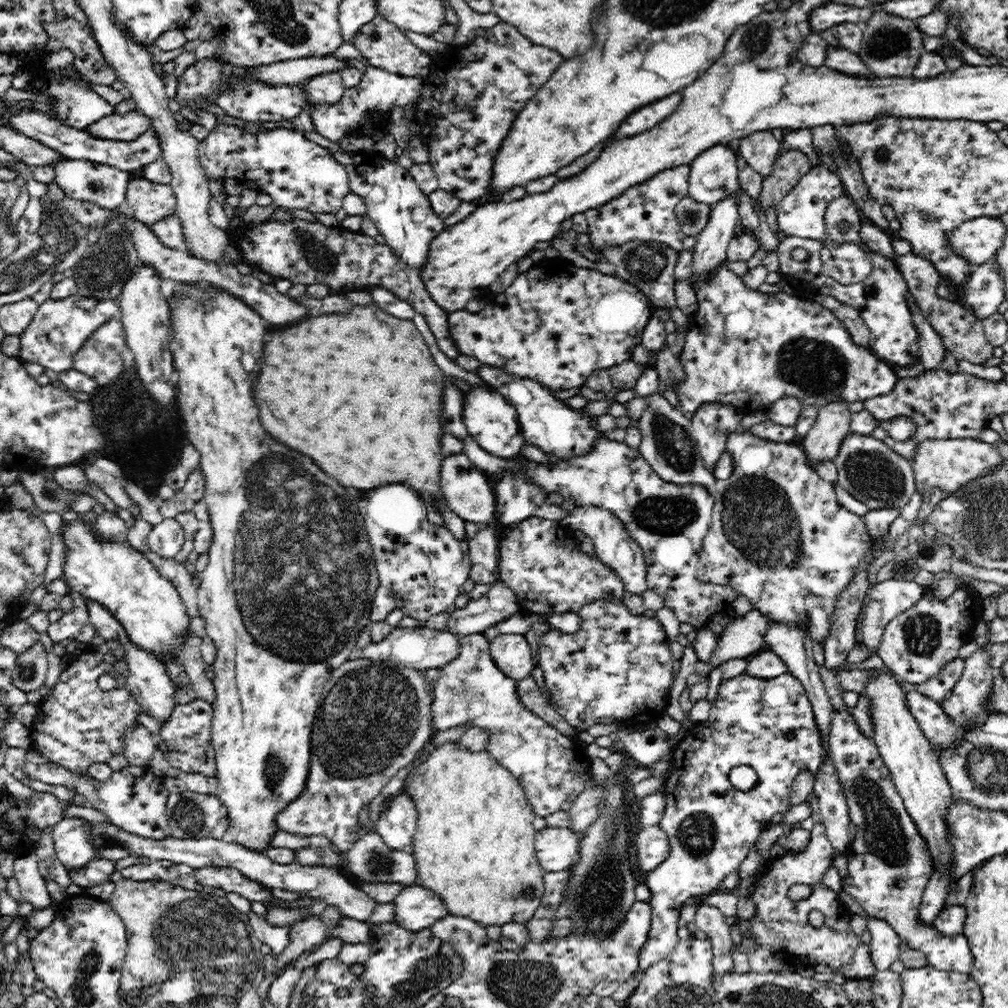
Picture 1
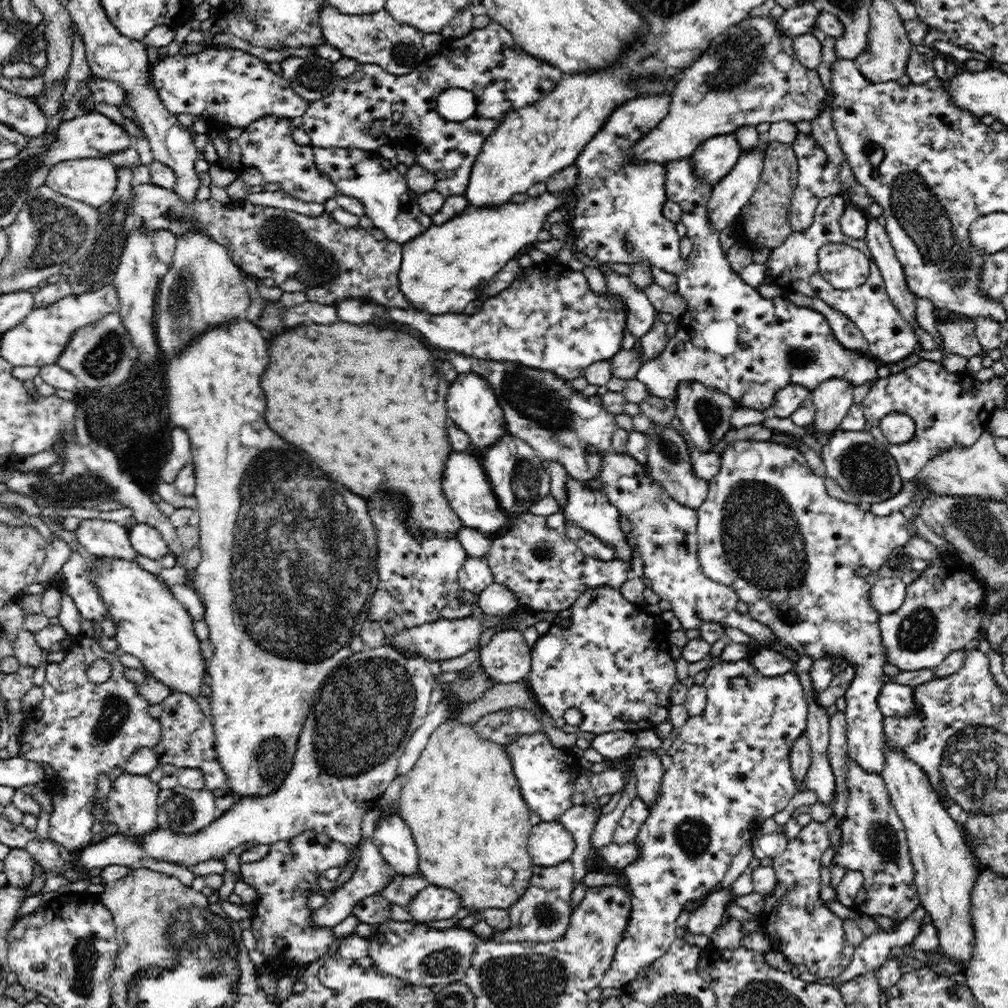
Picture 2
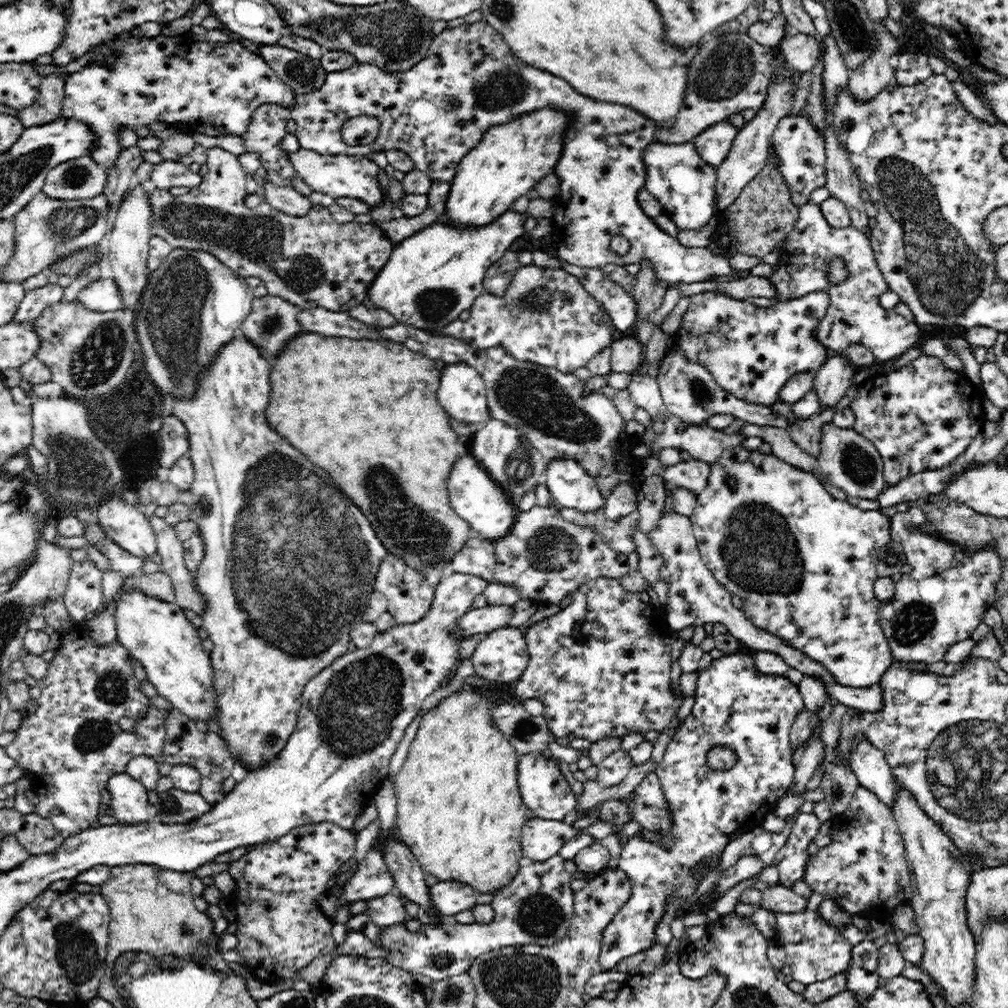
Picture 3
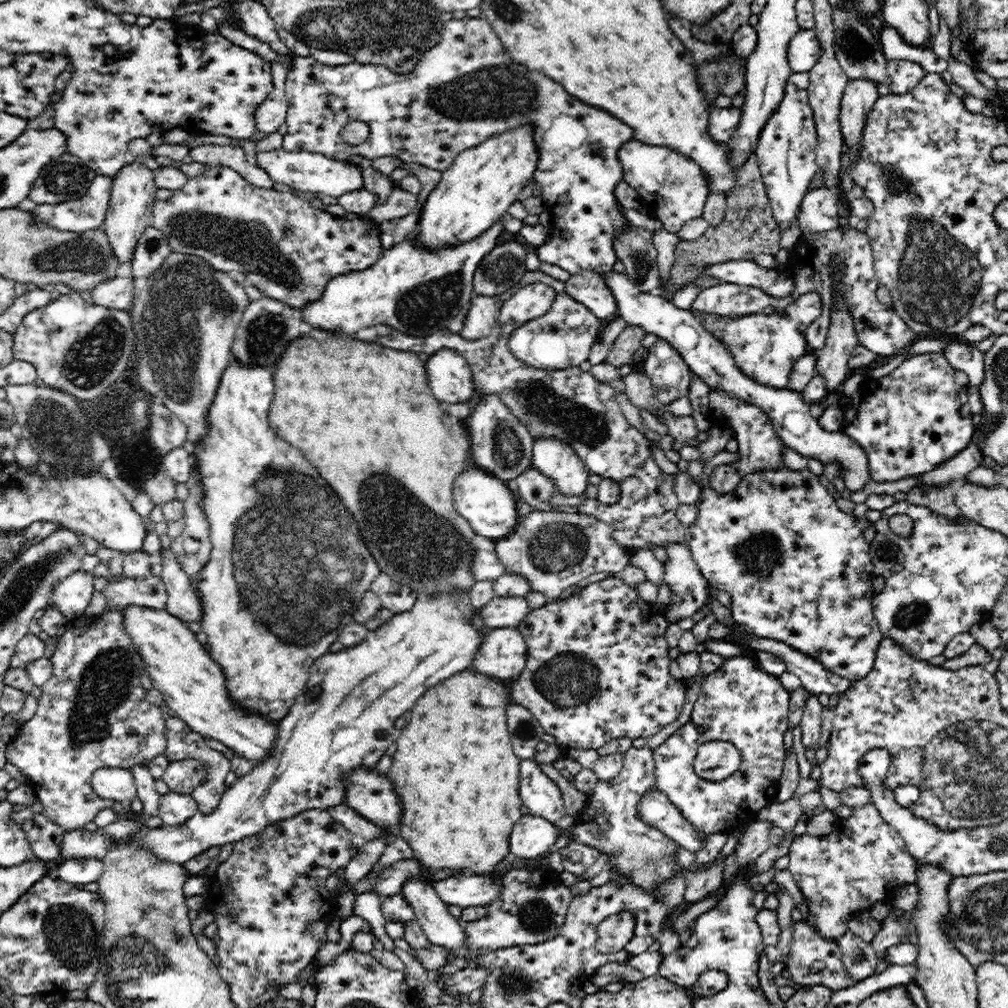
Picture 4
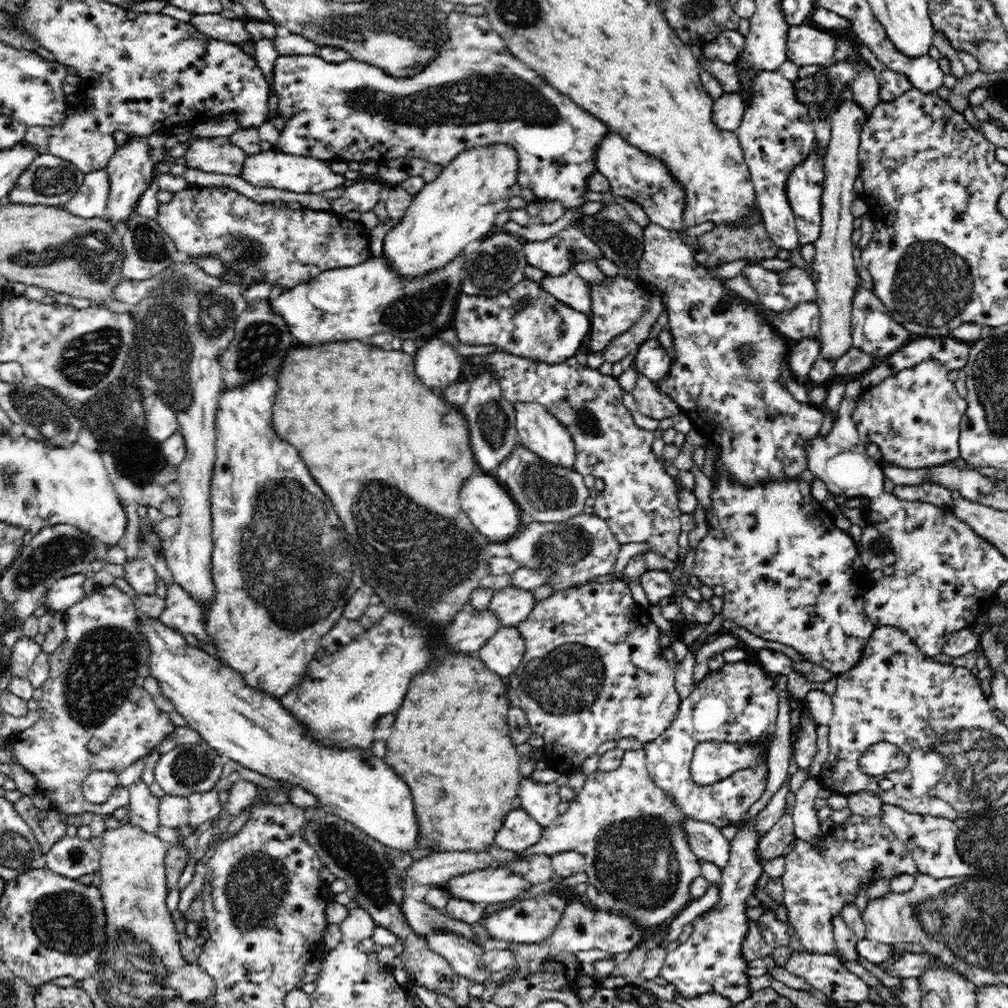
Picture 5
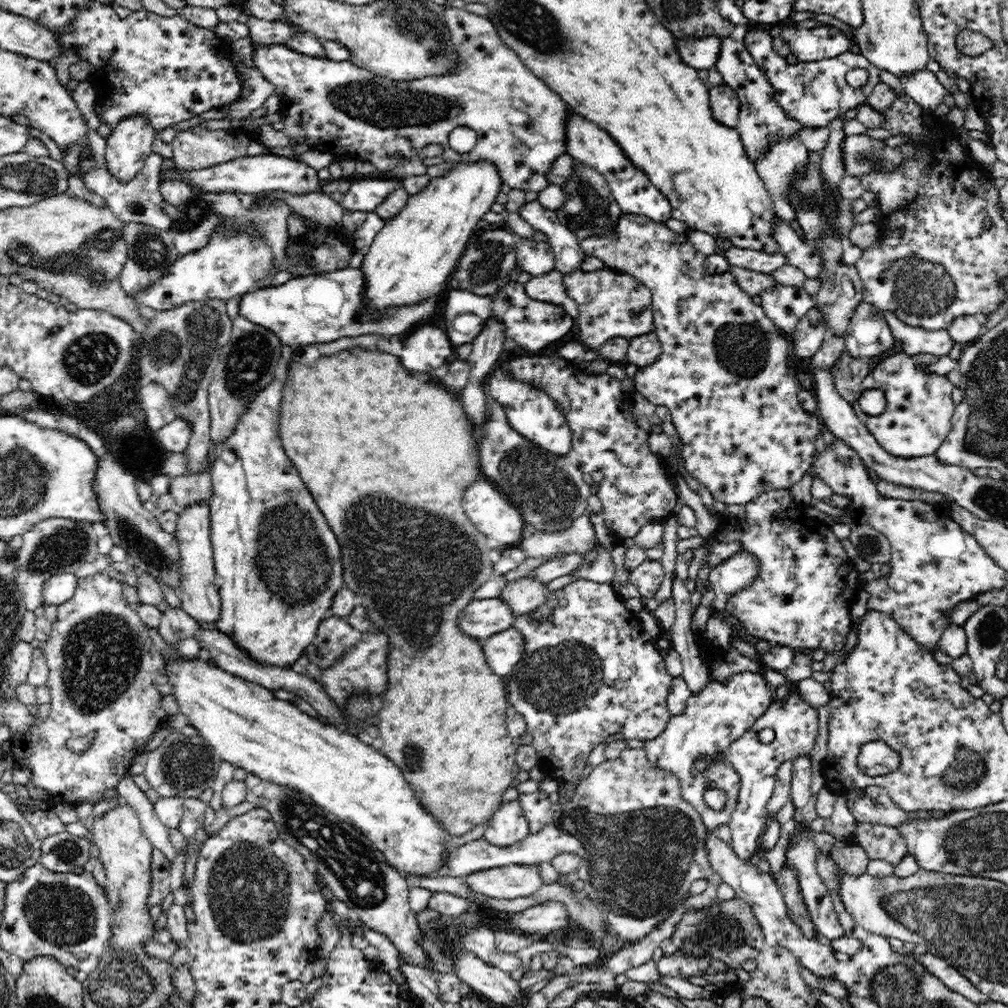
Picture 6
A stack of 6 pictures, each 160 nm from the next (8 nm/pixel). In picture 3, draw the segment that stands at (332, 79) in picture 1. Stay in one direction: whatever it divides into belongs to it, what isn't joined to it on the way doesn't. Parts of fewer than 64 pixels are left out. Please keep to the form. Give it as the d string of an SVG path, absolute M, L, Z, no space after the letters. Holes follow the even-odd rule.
M257 45L257 52L279 78L296 94L320 90L324 86L326 71L320 60L314 60L299 51L276 45Z

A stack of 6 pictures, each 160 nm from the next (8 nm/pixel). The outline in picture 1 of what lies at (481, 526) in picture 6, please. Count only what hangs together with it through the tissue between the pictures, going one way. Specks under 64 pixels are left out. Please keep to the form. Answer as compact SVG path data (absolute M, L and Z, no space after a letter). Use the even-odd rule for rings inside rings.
M448 454L442 462L442 478L440 478L440 490L445 498L447 507L455 512L462 520L474 524L496 524L496 499L492 481L478 468L473 466L472 461L466 454Z

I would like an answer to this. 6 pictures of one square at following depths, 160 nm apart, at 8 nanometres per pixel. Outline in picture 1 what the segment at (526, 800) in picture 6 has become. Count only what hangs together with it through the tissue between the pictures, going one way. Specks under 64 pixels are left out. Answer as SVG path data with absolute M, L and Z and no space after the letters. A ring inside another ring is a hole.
M480 632L461 637L458 655L442 668L440 680L431 684L431 688L434 688L434 704L431 708L434 728L444 730L463 726L466 729L480 727L488 731L485 752L517 778L534 814L546 819L547 816L562 811L564 802L573 801L586 788L585 780L592 777L591 758L587 753L586 744L578 739L577 734L564 735L546 719L540 718L523 705L518 682L508 678L491 657L488 635Z

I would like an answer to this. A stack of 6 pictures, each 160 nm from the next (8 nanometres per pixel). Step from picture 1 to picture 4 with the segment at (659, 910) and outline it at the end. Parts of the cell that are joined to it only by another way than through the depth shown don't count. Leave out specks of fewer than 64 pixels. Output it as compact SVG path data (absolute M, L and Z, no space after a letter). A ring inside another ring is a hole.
M742 654L737 657L726 658L724 660L724 664L722 664L718 670L714 671L715 672L705 676L704 683L700 688L700 696L698 696L698 700L694 702L690 720L686 724L683 724L677 730L676 734L672 733L662 744L660 744L660 746L657 746L655 749L651 749L653 758L655 759L655 788L658 791L663 792L670 799L670 802L673 802L675 807L680 811L681 817L694 827L693 830L695 830L697 834L702 834L702 836L703 834L727 834L738 829L747 828L751 823L754 823L759 819L760 811L767 808L768 805L776 803L776 795L778 794L779 782L783 773L786 754L783 738L785 730L789 728L789 706L791 694L782 687L782 683L778 680L778 677L763 672L762 669L758 668L754 660L743 656ZM710 741L726 741L732 743L741 754L741 764L738 770L734 771L728 776L728 778L721 779L720 782L712 782L711 780L700 778L699 775L695 773L693 767L697 748ZM620 911L604 919L597 926L596 950L608 954L622 950L634 936L635 922L634 914L629 911Z

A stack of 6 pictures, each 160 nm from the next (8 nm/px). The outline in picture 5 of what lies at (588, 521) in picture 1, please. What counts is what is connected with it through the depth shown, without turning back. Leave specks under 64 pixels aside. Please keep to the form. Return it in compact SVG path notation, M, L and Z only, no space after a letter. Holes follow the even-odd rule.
M512 404L516 415L516 430L520 444L524 448L536 453L536 456L560 468L574 469L574 462L578 459L575 449L575 442L568 429L564 428L560 421L550 413L545 412L544 408L538 404Z

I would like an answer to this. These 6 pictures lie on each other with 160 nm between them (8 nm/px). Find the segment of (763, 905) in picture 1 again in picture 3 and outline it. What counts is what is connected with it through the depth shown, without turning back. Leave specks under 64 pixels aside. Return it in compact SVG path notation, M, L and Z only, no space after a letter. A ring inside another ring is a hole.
M814 813L799 815L784 846L773 860L773 866L779 872L780 884L788 889L797 880L806 878L806 866L811 856L808 844L814 842L819 830L823 828ZM818 910L784 914L774 913L776 936L787 954L787 964L792 969L792 978L804 985L820 982L844 972L851 962L853 945L838 930L824 920Z

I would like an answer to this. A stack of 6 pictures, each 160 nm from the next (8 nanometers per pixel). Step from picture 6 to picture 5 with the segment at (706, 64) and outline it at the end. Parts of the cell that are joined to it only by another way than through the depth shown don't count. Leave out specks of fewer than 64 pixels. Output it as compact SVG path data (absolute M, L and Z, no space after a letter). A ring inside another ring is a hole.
M737 30L724 31L696 50L703 54L704 59L734 64L738 60L738 55L745 50L745 36Z

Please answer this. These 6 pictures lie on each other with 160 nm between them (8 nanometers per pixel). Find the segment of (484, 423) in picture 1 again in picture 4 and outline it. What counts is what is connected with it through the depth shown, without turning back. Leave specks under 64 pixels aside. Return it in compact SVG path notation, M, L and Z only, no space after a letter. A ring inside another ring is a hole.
M440 349L428 360L428 384L434 396L452 405L472 403L477 397L468 361L452 349Z

